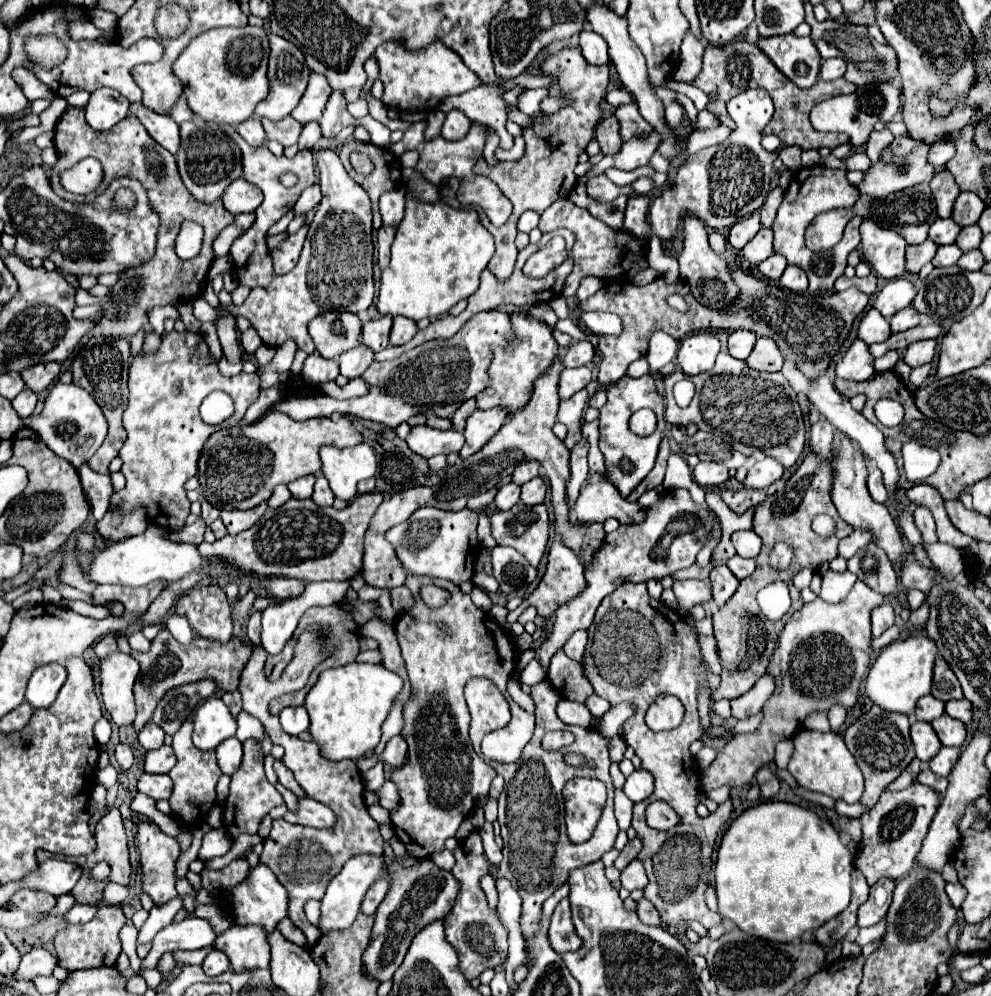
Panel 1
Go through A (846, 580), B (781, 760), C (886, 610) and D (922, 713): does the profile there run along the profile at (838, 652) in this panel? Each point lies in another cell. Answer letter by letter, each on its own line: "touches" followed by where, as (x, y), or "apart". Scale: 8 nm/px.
A: touches (838, 601)
B: touches (776, 745)
C: touches (870, 619)
D: apart

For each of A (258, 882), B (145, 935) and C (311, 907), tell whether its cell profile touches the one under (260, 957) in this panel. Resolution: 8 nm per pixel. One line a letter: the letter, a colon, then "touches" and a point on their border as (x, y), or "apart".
A: touches (251, 924)
B: apart
C: apart

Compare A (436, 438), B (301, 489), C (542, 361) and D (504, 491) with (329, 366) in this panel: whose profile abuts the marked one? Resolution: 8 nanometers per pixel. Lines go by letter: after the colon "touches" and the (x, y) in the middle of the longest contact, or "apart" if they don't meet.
A: apart
B: apart
C: apart
D: apart

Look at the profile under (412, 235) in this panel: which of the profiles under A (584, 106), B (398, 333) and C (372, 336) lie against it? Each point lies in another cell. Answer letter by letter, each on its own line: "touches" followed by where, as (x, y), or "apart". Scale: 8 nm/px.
A: touches (487, 231)
B: touches (405, 317)
C: touches (386, 314)

